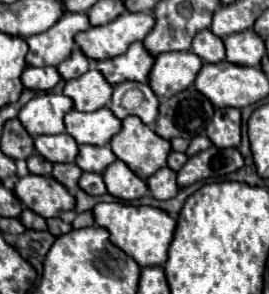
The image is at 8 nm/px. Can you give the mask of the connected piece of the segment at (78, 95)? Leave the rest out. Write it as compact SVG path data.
M90 69L84 75L66 81L64 93L74 101L76 111L96 111L110 103L112 85L100 71Z

